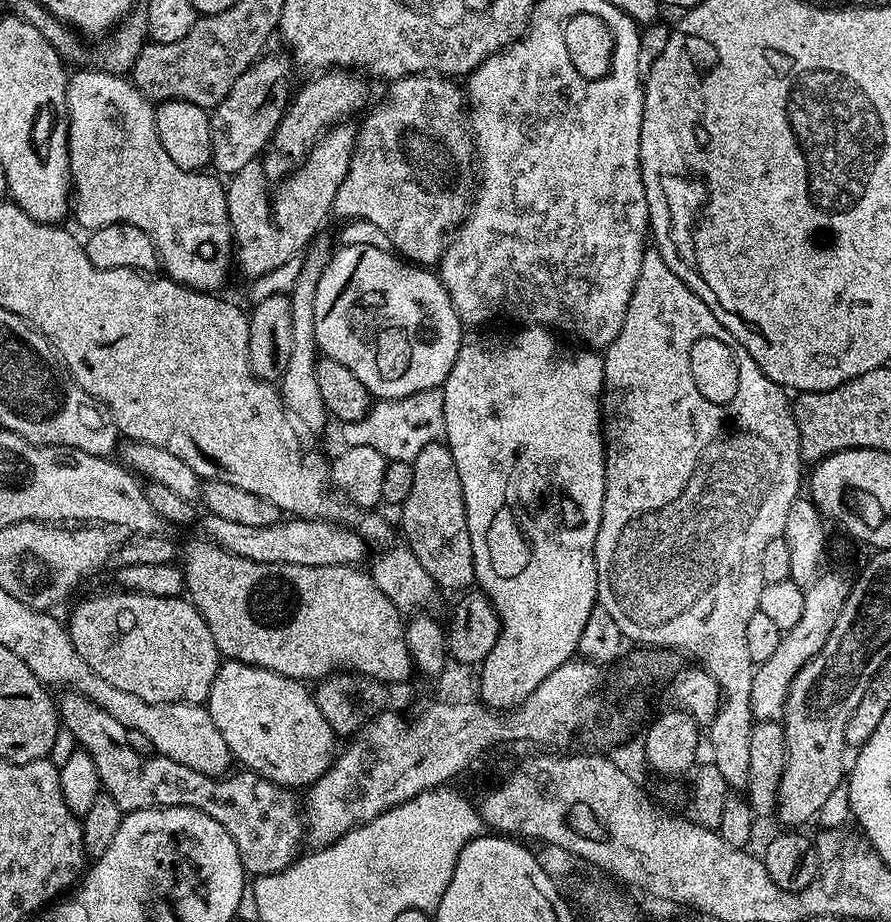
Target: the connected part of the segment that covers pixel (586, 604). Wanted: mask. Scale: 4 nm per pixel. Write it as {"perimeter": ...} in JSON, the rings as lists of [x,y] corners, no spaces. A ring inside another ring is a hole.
{"perimeter":[[[526,326],[507,336],[504,332],[484,332],[488,330],[472,330],[463,337],[456,355],[454,366],[444,380],[444,436],[448,449],[452,451],[454,466],[458,470],[458,478],[462,482],[464,501],[466,502],[466,518],[470,530],[470,546],[474,554],[475,583],[492,600],[492,605],[499,619],[504,619],[505,628],[496,637],[494,650],[482,661],[478,668],[478,696],[489,709],[512,708],[520,705],[538,690],[538,686],[558,666],[577,655],[580,646],[580,635],[590,618],[593,608],[597,607],[596,599],[596,539],[598,526],[602,522],[602,498],[604,497],[604,449],[606,441],[602,431],[602,393],[604,390],[604,362],[599,351],[588,346],[571,348],[568,344],[556,341],[557,333],[544,326]],[[526,634],[532,640],[532,660],[520,660],[521,642]]]}

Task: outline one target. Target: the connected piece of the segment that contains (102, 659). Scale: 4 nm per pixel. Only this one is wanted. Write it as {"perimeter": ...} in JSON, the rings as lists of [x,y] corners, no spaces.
{"perimeter":[[[115,590],[109,596],[92,596],[84,600],[66,620],[68,638],[74,650],[110,686],[138,694],[155,704],[198,704],[208,699],[222,657],[200,611],[180,596],[153,596],[150,592]]]}

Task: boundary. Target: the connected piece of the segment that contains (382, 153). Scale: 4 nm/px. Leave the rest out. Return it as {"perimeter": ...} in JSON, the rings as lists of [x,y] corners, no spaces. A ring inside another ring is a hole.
{"perimeter":[[[431,71],[393,79],[380,105],[365,118],[364,125],[359,125],[356,141],[360,148],[355,145],[352,148],[356,164],[349,164],[332,203],[335,215],[373,224],[405,261],[420,266],[440,264],[450,244],[452,224],[460,220],[464,196],[468,196],[468,176],[464,176],[464,168],[460,168],[460,164],[468,164],[468,140],[464,140],[464,132],[460,132],[460,99],[466,92],[455,83],[459,84],[447,75]]]}

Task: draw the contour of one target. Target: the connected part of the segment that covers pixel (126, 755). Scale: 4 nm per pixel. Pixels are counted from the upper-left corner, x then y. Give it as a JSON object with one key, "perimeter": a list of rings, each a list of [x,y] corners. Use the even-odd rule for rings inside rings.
{"perimeter":[[[79,694],[61,696],[64,697],[59,697],[58,708],[62,713],[63,727],[68,728],[75,736],[75,741],[94,758],[103,791],[111,794],[125,814],[147,808],[174,806],[202,810],[210,818],[214,818],[214,822],[222,825],[230,838],[234,838],[244,871],[253,877],[279,874],[297,859],[296,851],[300,848],[300,808],[296,805],[295,794],[292,793],[295,791],[273,780],[266,780],[251,770],[240,770],[237,776],[232,776],[229,780],[219,780],[219,775],[199,772],[182,762],[174,762],[159,754],[139,756],[130,746],[128,729],[122,726],[122,722],[110,718],[110,714],[106,714],[91,700]]]}

